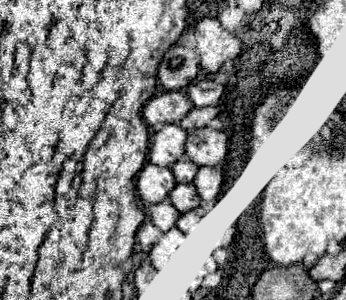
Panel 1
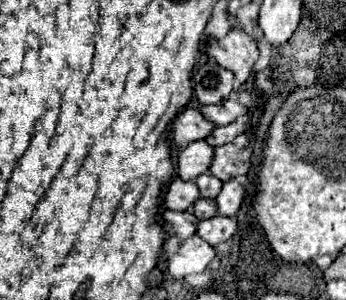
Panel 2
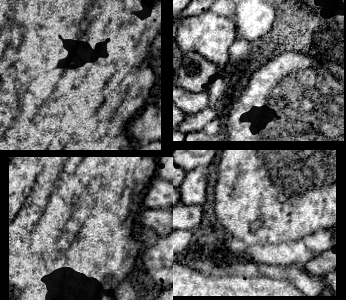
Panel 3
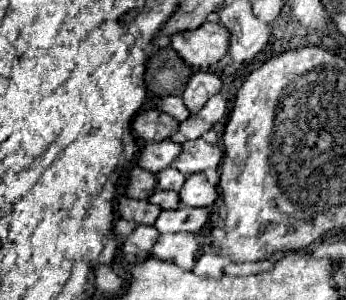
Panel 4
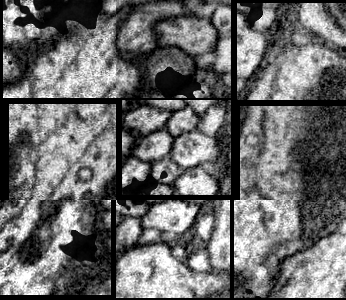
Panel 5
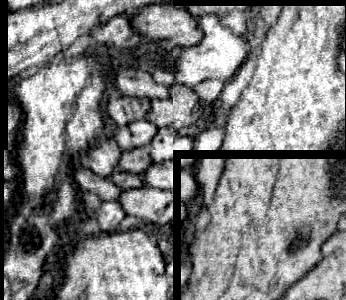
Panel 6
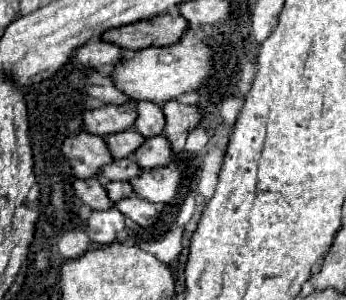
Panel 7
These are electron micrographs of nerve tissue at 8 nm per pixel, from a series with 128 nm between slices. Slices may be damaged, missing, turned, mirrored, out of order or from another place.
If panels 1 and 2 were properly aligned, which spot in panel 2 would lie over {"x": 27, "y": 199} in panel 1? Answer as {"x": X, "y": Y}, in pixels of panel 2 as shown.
{"x": 59, "y": 212}

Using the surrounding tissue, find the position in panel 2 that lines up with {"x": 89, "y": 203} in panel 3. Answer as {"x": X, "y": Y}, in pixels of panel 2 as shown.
{"x": 98, "y": 202}

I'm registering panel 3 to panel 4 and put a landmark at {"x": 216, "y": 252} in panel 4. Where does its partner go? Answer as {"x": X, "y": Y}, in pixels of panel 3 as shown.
{"x": 206, "y": 248}

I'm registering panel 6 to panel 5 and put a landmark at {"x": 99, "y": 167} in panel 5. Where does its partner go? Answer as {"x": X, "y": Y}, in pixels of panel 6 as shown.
{"x": 89, "y": 148}

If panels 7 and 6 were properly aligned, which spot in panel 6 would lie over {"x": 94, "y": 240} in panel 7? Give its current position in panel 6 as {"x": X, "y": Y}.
{"x": 85, "y": 225}

